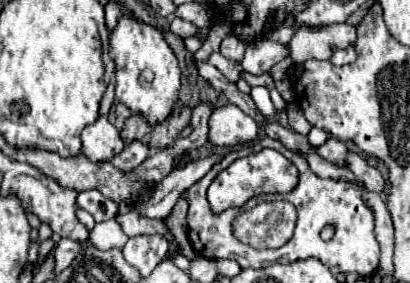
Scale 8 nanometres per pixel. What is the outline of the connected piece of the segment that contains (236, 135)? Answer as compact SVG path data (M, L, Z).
M235 105L217 107L209 117L209 141L217 147L235 147L257 139L259 125Z

